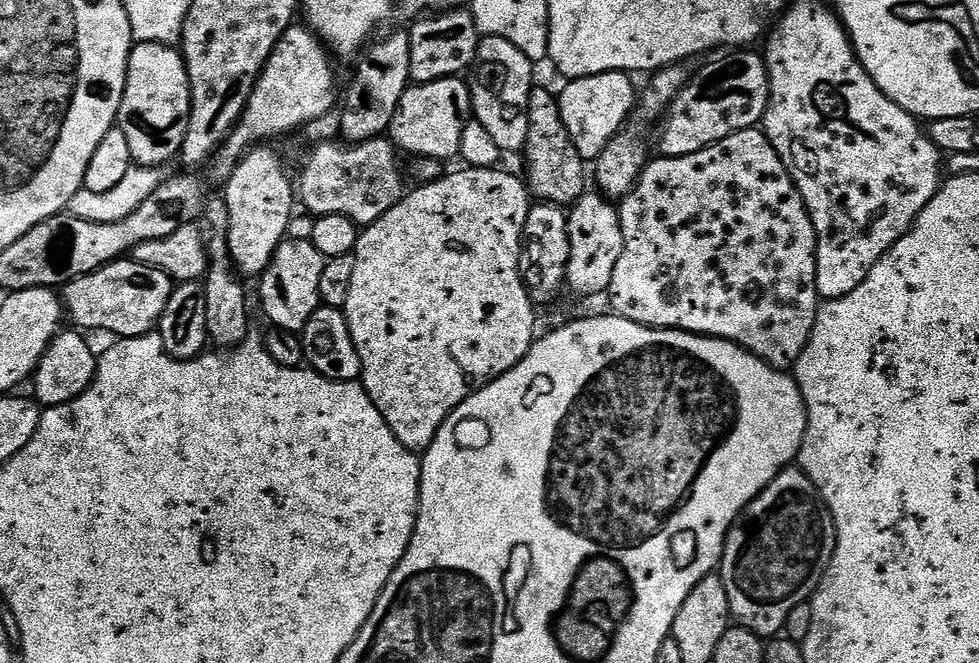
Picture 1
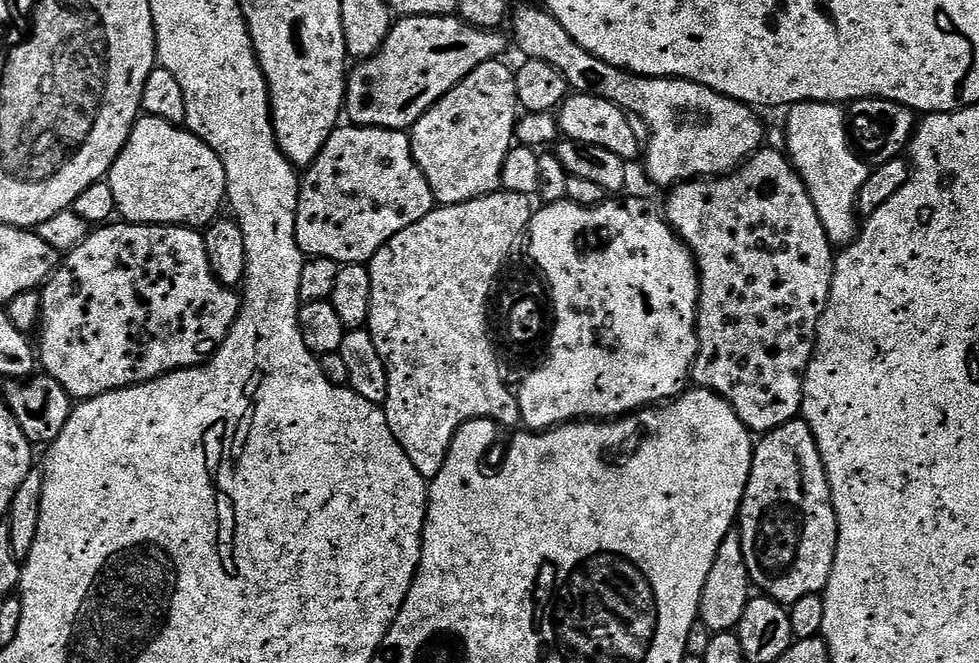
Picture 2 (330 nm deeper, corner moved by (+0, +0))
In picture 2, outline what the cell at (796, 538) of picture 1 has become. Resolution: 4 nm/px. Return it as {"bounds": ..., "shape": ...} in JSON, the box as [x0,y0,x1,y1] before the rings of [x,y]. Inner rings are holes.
{"bounds":[738,419,838,606],"shape":[[[804,419],[786,422],[773,432],[763,433],[755,441],[750,478],[746,494],[740,503],[738,531],[748,576],[763,595],[777,600],[779,604],[790,606],[798,602],[798,598],[819,596],[823,593],[830,578],[830,570],[834,566],[838,522],[820,451],[814,442],[814,434]]]}

